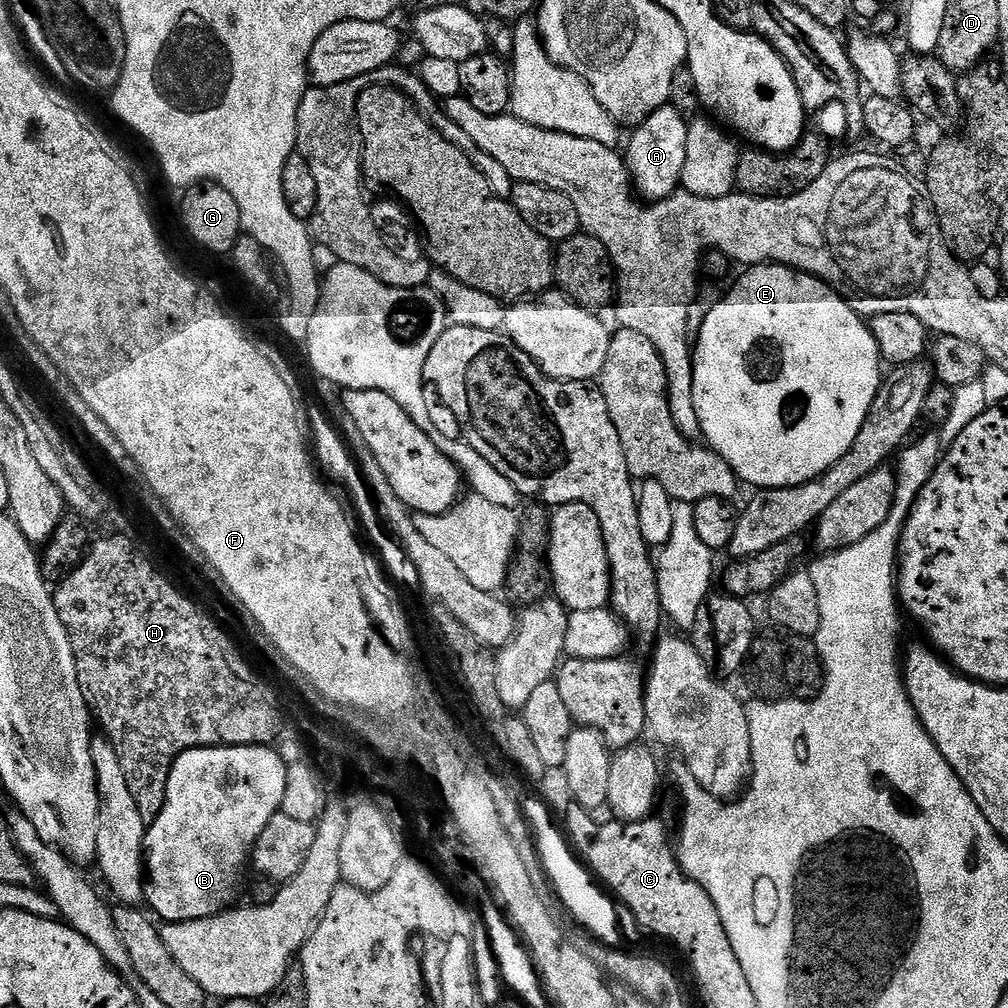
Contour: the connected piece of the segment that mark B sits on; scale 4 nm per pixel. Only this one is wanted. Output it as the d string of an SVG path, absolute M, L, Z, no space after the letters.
M249 744L247 748L191 748L174 762L162 810L144 834L146 884L156 896L176 896L175 919L201 920L216 916L233 903L240 875L250 864L252 847L284 806L289 765L272 746Z

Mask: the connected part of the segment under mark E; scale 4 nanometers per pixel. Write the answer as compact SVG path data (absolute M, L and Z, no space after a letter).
M758 264L747 269L748 273L733 286L732 289L725 291L721 299L712 305L710 314L706 314L706 318L702 322L698 335L694 340L694 351L692 353L692 365L694 366L694 410L698 414L698 422L700 423L700 435L706 441L707 447L711 448L721 460L728 463L729 468L735 470L737 477L741 481L744 480L748 484L753 484L753 489L763 490L765 488L797 488L800 484L805 484L811 480L817 479L828 471L830 466L834 466L834 462L842 459L854 446L854 442L858 438L858 434L862 430L862 426L868 417L870 406L874 402L874 398L880 392L882 383L882 375L880 376L880 364L882 365L882 357L880 355L880 344L874 338L871 327L866 323L865 317L859 316L852 309L851 304L840 295L834 288L829 288L827 284L816 276L808 276L805 272L795 272L793 268L787 268L781 264Z

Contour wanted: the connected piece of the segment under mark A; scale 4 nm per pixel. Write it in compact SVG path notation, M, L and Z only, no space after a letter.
M665 106L650 114L633 132L626 151L628 174L635 191L645 201L665 200L681 187L682 166L686 166L686 134L689 121L678 110Z

